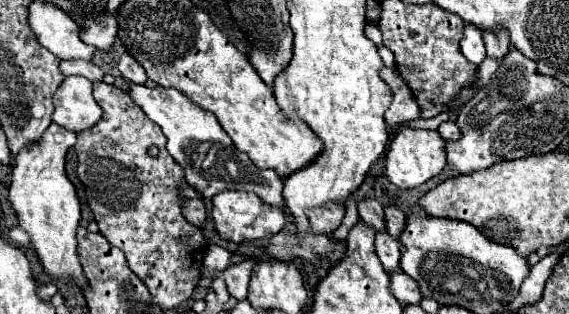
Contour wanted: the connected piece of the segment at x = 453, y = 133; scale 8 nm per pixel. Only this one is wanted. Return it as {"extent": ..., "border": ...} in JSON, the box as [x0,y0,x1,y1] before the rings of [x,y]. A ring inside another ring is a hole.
{"extent":[437,122,461,140],"border":[[[443,122],[437,132],[439,132],[441,138],[445,138],[445,140],[459,140],[459,138],[461,138],[461,130],[457,128],[455,122]]]}

